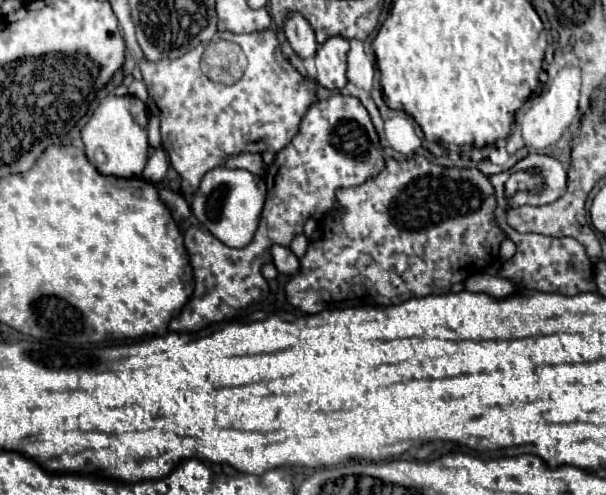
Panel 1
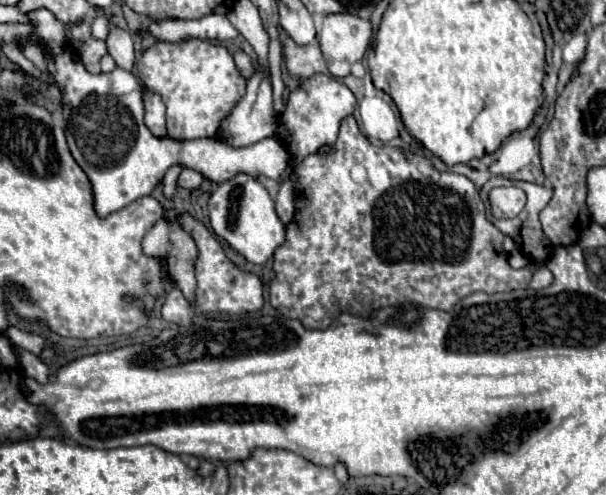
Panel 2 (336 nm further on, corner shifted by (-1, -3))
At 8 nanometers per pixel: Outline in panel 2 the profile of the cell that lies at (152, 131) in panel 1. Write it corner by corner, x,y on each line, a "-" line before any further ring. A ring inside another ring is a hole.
145,91
145,125
155,137
167,137
165,129
165,105
159,95

